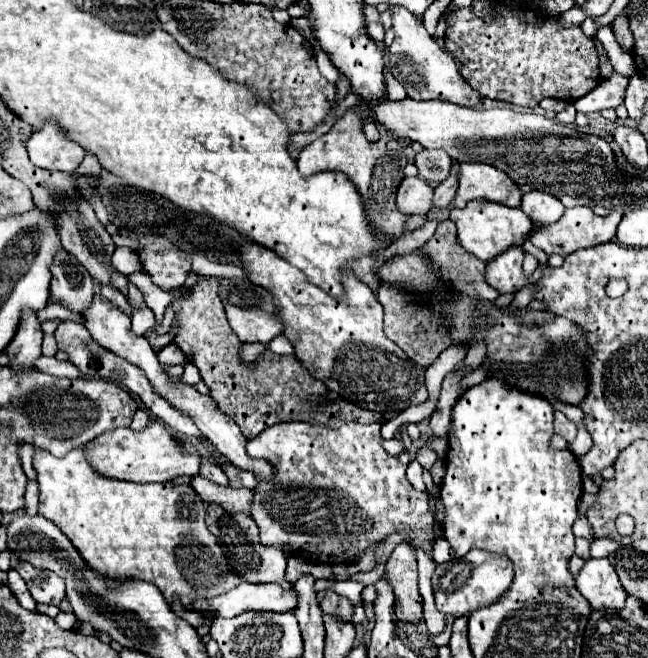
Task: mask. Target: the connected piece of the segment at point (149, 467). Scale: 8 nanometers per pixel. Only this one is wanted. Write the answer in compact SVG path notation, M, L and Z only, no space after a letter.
M151 420L151 424L143 432L133 432L131 428L117 428L97 436L95 440L87 442L85 446L87 462L93 470L105 478L127 480L127 482L169 482L177 476L195 476L199 470L199 456L197 454L183 454L181 440L171 436L167 428Z

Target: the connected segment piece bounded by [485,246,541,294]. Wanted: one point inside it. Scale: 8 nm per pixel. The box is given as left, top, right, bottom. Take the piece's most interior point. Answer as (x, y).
(505, 273)

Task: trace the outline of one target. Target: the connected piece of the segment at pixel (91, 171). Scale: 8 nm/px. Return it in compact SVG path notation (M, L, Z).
M87 154L85 156L85 160L81 162L81 166L77 168L77 176L89 176L89 178L97 178L99 176L99 172L101 172L101 166L99 166L99 162L91 156L91 154Z

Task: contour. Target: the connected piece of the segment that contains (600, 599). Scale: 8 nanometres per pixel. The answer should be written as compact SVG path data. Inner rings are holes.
M607 558L587 560L575 582L593 610L621 610L625 606L627 592Z

